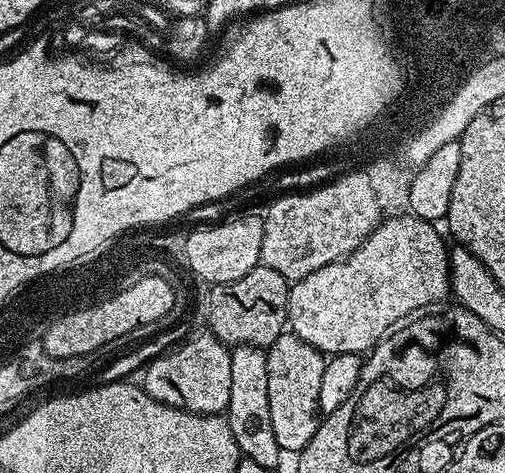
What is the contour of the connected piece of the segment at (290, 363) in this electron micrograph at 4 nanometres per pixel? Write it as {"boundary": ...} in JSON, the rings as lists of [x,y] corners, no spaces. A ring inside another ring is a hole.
{"boundary":[[[284,331],[282,336],[266,349],[267,373],[269,374],[269,415],[273,421],[273,434],[277,437],[277,446],[284,453],[297,454],[317,434],[321,413],[319,411],[319,395],[321,394],[321,374],[325,374],[327,360],[324,353],[317,351],[309,342],[297,338],[294,332]]]}

